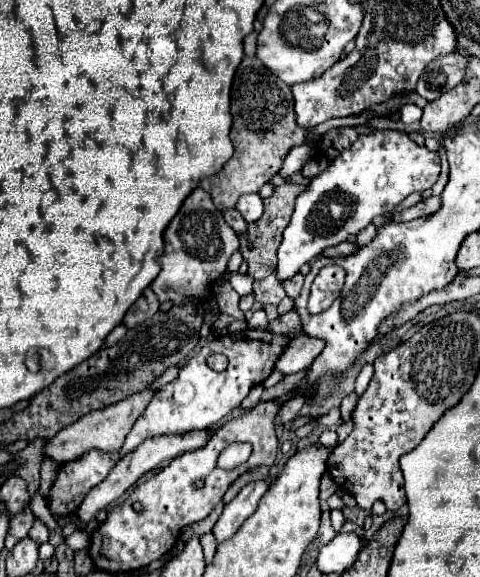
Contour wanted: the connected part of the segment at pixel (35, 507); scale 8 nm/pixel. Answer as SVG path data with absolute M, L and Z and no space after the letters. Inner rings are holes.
M40 492L30 500L30 508L32 508L34 516L38 516L38 518L48 526L48 528L58 526L58 524L56 524L56 520L52 518L52 514L50 514L50 510L48 510L48 506L46 506L46 502L44 502L44 498L42 498L42 494L40 494Z

